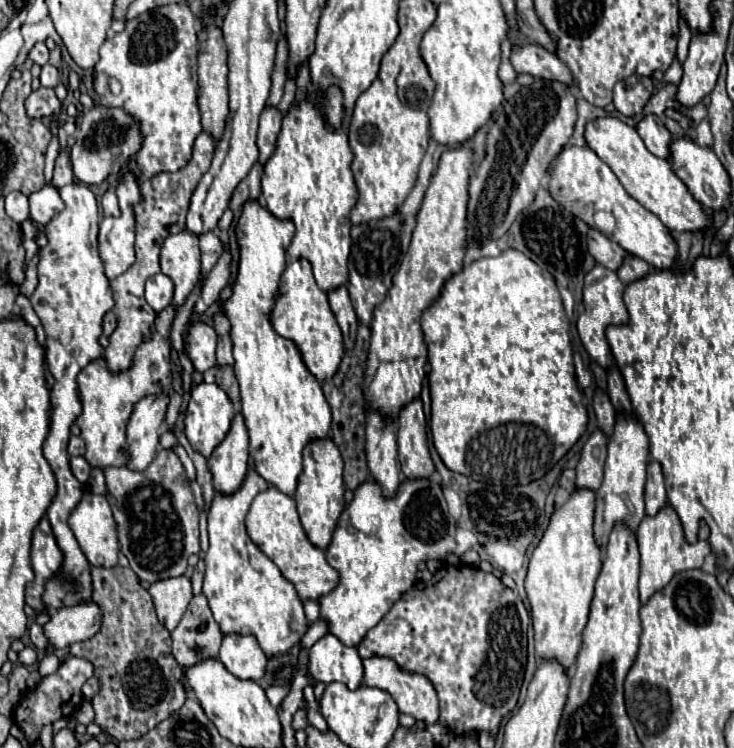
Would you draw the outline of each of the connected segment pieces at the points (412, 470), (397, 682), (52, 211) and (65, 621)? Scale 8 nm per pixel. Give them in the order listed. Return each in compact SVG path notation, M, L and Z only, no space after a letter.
M420 399L410 401L398 413L398 457L402 473L408 479L430 477L434 471L434 463L428 453L426 419Z
M368 657L368 659L362 659L362 663L364 663L364 679L362 679L364 685L380 687L380 689L388 691L392 695L392 699L396 701L398 709L402 713L412 715L414 719L426 721L428 725L438 721L438 717L440 717L438 697L436 697L436 689L432 685L432 681L428 681L428 677L400 669L400 665L396 665L396 661L392 661L390 657Z
M44 185L40 191L28 195L30 201L30 215L38 225L46 225L56 213L64 209L64 201L58 195L54 185Z
M96 603L64 607L64 609L50 613L50 621L44 625L44 635L54 649L64 649L76 641L86 641L88 637L92 637L100 629L100 617L102 617L102 613L100 613Z

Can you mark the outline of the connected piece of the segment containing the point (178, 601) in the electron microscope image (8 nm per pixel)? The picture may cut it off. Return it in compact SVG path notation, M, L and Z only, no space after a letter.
M180 575L180 577L156 581L150 585L148 591L152 595L160 623L168 631L174 631L176 625L180 623L180 617L184 615L184 611L190 603L190 599L192 599L190 579L186 575Z

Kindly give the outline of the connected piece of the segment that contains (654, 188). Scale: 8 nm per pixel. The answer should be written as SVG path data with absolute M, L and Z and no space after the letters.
M600 117L586 123L584 139L586 145L614 171L628 195L658 215L670 231L706 231L712 225L712 217L706 215L702 205L688 193L686 185L674 175L670 163L652 155L634 127L626 125L618 117Z

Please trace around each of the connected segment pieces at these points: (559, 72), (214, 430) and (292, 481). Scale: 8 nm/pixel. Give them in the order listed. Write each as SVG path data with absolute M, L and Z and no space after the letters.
M522 43L522 45L512 45L510 53L510 63L516 69L516 73L528 73L532 77L540 79L554 79L562 81L566 85L572 85L572 75L570 69L550 51L536 43Z
M200 383L200 385L196 385L192 389L188 409L186 409L186 417L184 417L184 433L186 433L186 439L190 441L192 449L202 453L204 457L210 457L214 447L220 445L222 439L226 437L234 415L236 415L236 411L234 411L228 395L216 383Z
M246 201L242 205L242 215L236 225L238 245L240 245L240 261L238 275L232 283L232 295L222 303L222 311L230 321L230 337L232 337L232 355L234 355L234 375L240 383L242 393L242 415L246 419L246 427L250 433L250 457L254 459L256 471L274 487L278 487L286 495L294 495L298 477L302 473L302 449L312 439L328 437L332 425L330 405L324 399L322 387L316 377L304 365L300 351L294 341L280 337L270 323L270 311L276 301L280 275L286 267L286 249L292 241L292 233L296 227L292 221L280 221L272 217L268 209L258 201Z

